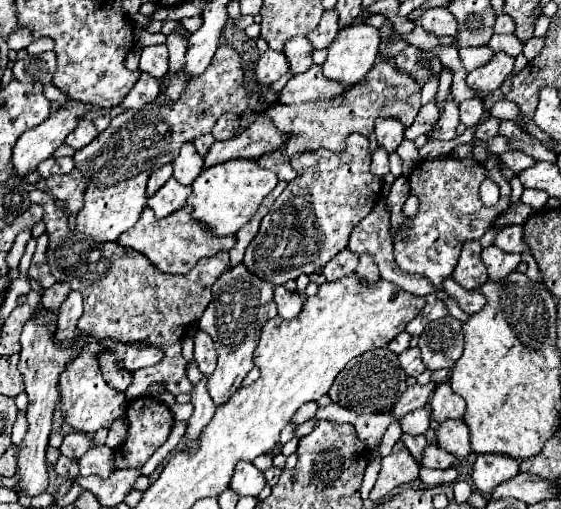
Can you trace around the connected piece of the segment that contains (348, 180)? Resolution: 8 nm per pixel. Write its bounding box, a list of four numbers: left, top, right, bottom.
[244,134,382,284]

